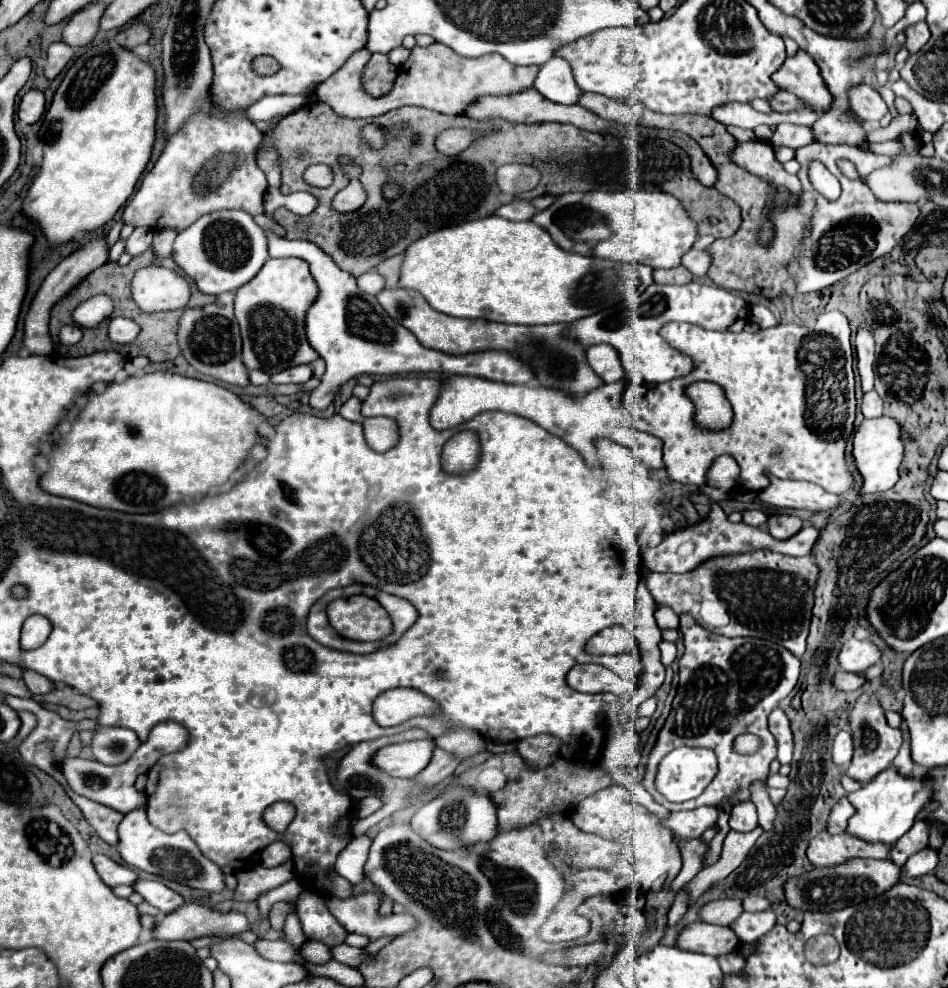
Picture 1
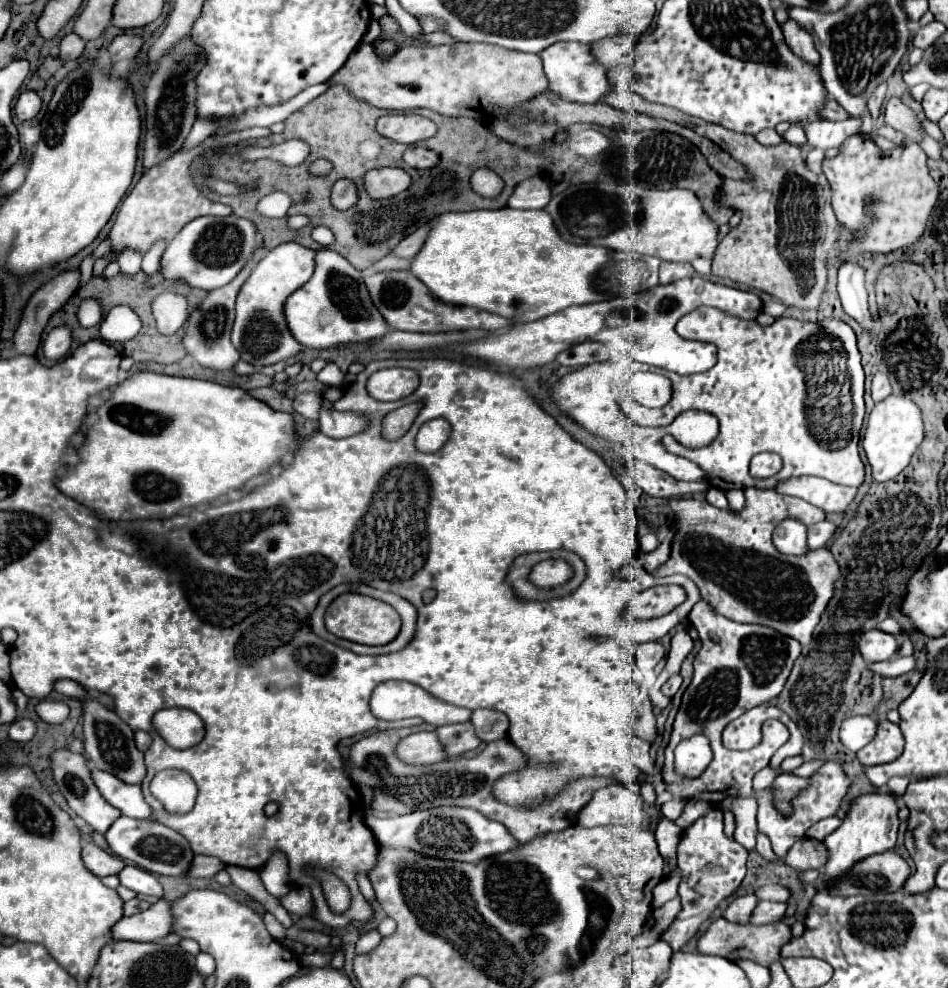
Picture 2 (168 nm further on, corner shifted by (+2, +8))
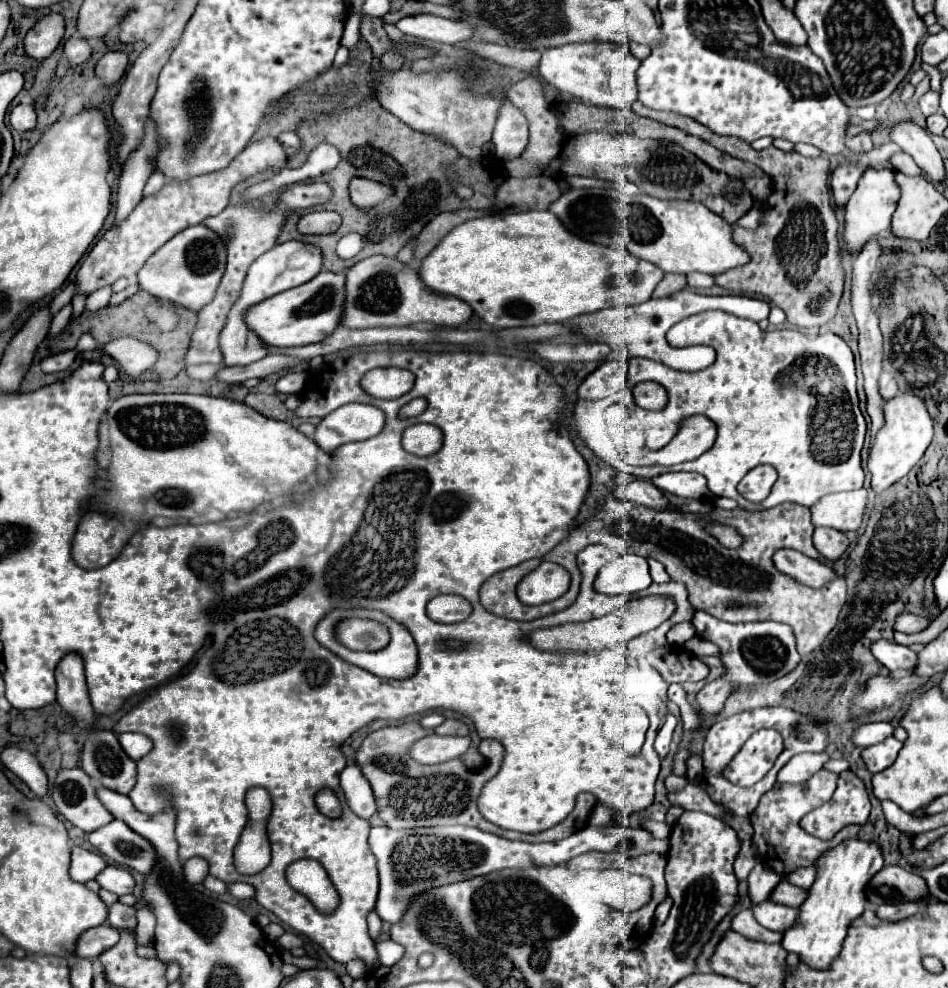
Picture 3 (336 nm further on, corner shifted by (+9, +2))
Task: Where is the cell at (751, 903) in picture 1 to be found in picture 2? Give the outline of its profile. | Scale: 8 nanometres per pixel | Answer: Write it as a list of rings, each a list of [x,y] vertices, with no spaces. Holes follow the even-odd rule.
[[[767,885],[767,887],[761,887],[755,895],[767,901],[787,901],[791,897],[791,889],[785,885]]]

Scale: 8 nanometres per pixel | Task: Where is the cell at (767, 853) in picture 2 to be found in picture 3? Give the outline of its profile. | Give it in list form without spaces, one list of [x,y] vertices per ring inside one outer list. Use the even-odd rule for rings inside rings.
[[[758,863],[748,875],[748,891],[750,891],[752,903],[766,901],[770,891],[780,883],[780,879],[782,877],[774,873],[770,867],[766,867],[764,863]]]

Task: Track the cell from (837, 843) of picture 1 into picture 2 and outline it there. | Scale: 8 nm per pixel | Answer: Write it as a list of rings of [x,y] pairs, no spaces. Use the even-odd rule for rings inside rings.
[[[801,839],[785,855],[785,863],[795,869],[821,869],[825,865],[825,845],[817,839]]]

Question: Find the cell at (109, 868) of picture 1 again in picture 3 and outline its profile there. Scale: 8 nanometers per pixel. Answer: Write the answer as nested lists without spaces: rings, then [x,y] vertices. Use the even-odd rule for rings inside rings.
[[[72,847],[72,863],[70,863],[70,877],[78,883],[88,883],[96,879],[108,867],[102,855],[96,855],[84,847]]]

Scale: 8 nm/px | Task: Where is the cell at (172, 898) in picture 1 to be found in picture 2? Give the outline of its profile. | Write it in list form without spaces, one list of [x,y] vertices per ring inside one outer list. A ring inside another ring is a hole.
[[[125,865],[117,877],[123,887],[127,887],[135,893],[163,897],[163,887],[159,885],[157,877],[145,869],[139,869],[137,865]]]

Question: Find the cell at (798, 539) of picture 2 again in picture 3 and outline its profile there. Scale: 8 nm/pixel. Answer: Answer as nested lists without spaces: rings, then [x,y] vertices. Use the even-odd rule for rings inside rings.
[[[778,549],[774,553],[774,565],[778,567],[778,571],[810,587],[824,587],[836,575],[834,569],[830,569],[822,561],[806,557],[794,549]]]

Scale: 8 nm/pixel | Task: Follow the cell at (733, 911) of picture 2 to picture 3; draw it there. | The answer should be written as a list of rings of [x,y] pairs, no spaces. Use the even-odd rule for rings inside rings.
[[[742,909],[738,915],[732,917],[732,929],[738,931],[738,933],[742,933],[742,935],[748,937],[748,939],[754,939],[754,941],[776,943],[776,941],[782,939],[780,933],[774,933],[774,931],[762,927],[762,925],[754,919],[754,915],[752,915],[750,909]]]

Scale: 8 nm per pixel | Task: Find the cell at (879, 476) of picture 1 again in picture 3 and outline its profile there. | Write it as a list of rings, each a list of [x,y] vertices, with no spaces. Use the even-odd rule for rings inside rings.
[[[900,393],[888,399],[884,403],[884,425],[876,433],[868,453],[868,471],[872,473],[872,489],[880,493],[882,489],[902,479],[924,455],[930,441],[932,441],[932,419],[922,399],[908,393]]]

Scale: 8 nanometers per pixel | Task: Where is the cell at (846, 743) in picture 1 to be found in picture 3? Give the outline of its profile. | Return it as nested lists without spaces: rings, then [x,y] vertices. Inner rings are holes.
[[[862,723],[854,729],[852,733],[852,743],[856,747],[870,747],[880,743],[882,739],[892,735],[892,725],[890,723]]]

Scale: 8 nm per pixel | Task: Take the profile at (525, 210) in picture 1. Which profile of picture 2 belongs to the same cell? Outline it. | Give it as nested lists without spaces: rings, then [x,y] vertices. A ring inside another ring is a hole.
[[[531,177],[517,185],[509,199],[509,207],[519,209],[543,209],[551,199],[549,183],[543,177]]]

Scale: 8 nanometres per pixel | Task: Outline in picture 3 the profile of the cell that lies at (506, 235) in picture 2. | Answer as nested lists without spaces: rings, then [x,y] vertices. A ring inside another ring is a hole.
[[[526,211],[486,215],[460,223],[448,235],[444,235],[442,241],[420,261],[418,275],[430,291],[458,297],[466,301],[488,325],[506,329],[560,323],[570,317],[606,307],[644,303],[650,299],[664,273],[656,265],[632,257],[624,247],[608,249],[572,235],[550,211]]]

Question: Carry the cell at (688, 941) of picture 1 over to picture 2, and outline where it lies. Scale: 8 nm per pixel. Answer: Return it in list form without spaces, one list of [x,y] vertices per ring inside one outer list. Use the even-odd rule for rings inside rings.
[[[723,917],[713,921],[711,927],[707,929],[705,935],[701,935],[697,949],[699,953],[705,955],[717,955],[717,957],[725,957],[729,961],[739,961],[739,959],[749,959],[757,965],[769,967],[773,961],[781,959],[779,951],[785,943],[789,943],[793,939],[791,935],[791,927],[785,925],[783,921],[773,923],[773,925],[737,925],[737,923],[729,923]]]

